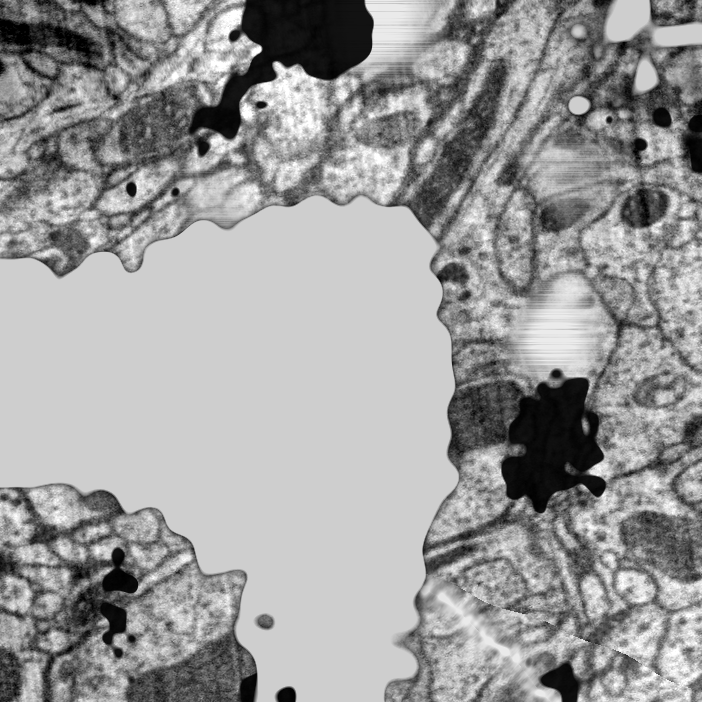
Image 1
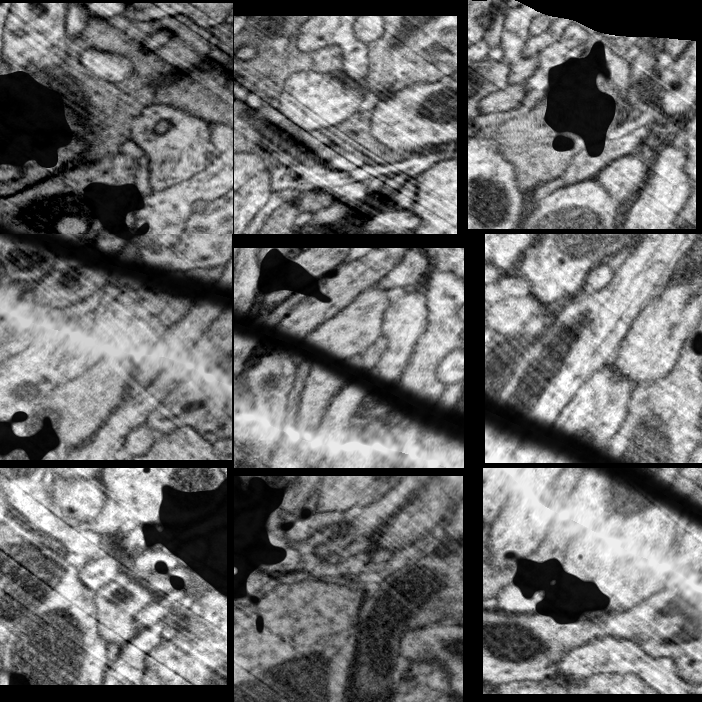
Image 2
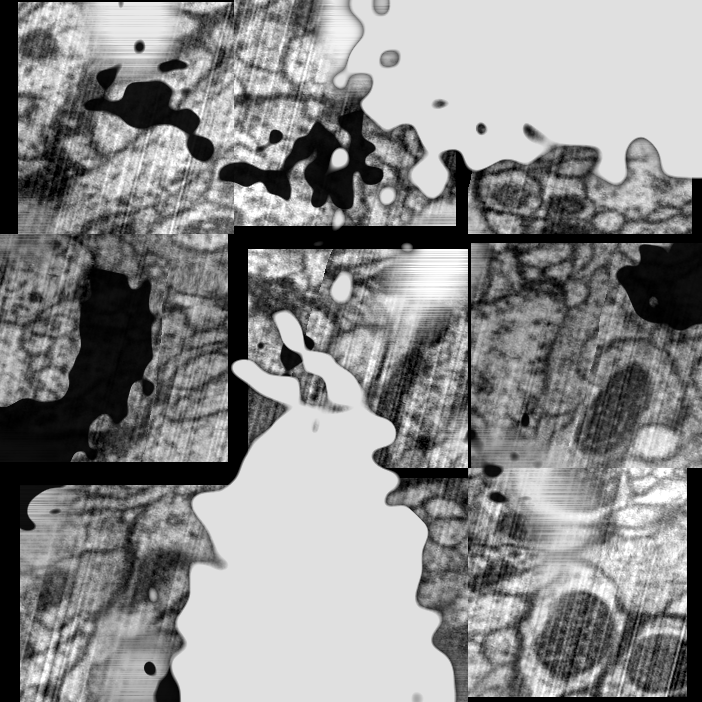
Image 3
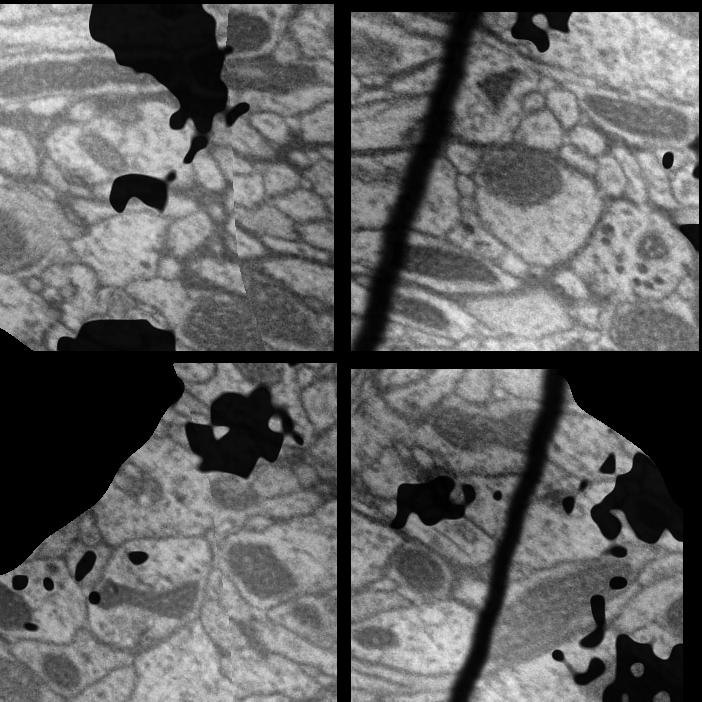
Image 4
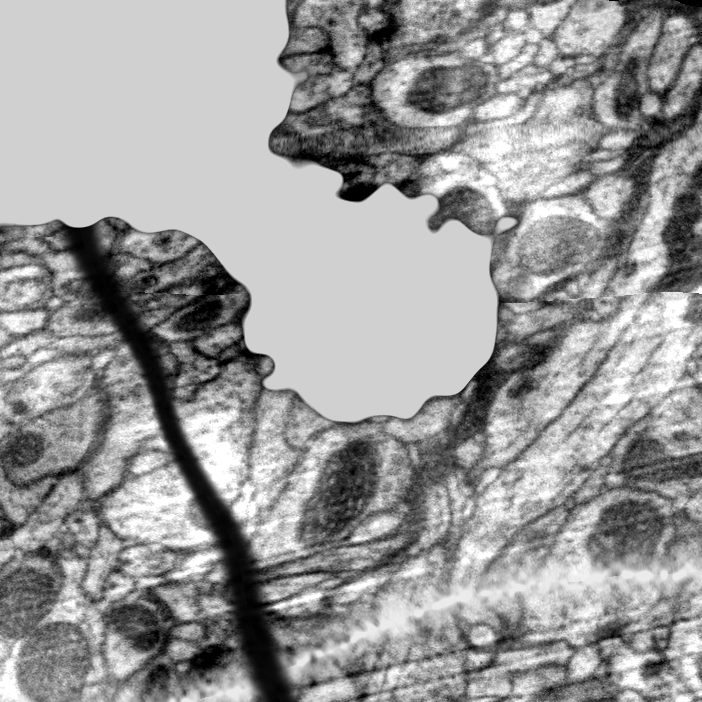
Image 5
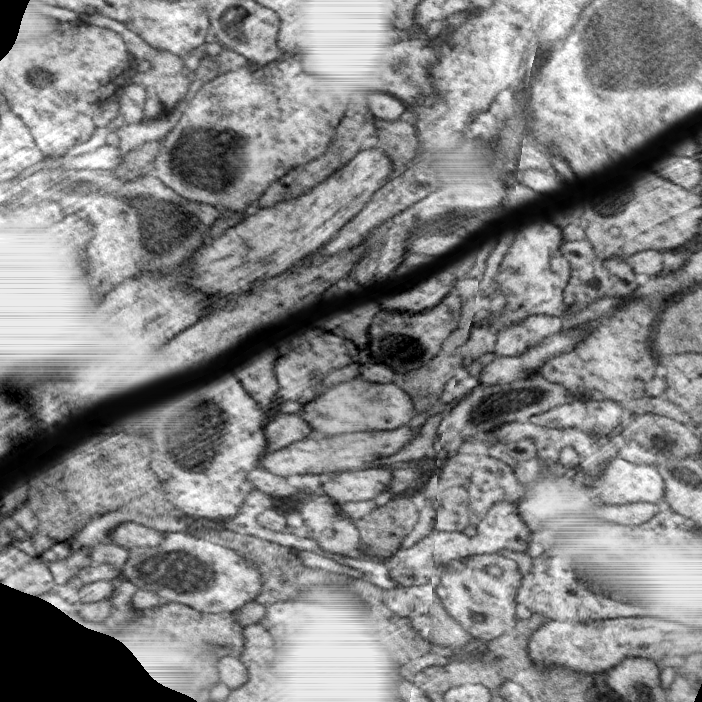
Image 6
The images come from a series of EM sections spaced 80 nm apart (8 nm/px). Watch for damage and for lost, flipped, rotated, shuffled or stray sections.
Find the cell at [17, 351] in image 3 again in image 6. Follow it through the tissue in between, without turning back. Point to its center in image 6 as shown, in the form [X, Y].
[557, 489]

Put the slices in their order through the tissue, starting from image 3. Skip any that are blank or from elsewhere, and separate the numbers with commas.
3, 5, 6, 2, 1, 4

